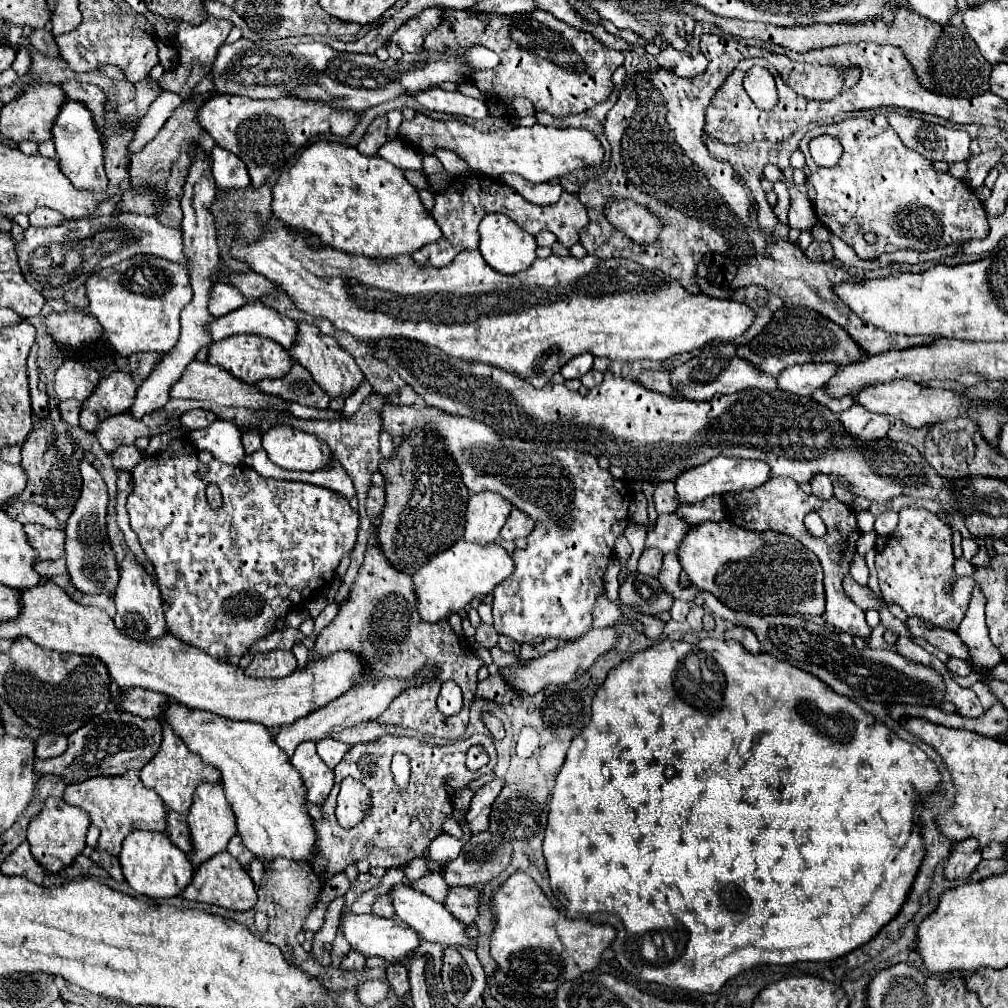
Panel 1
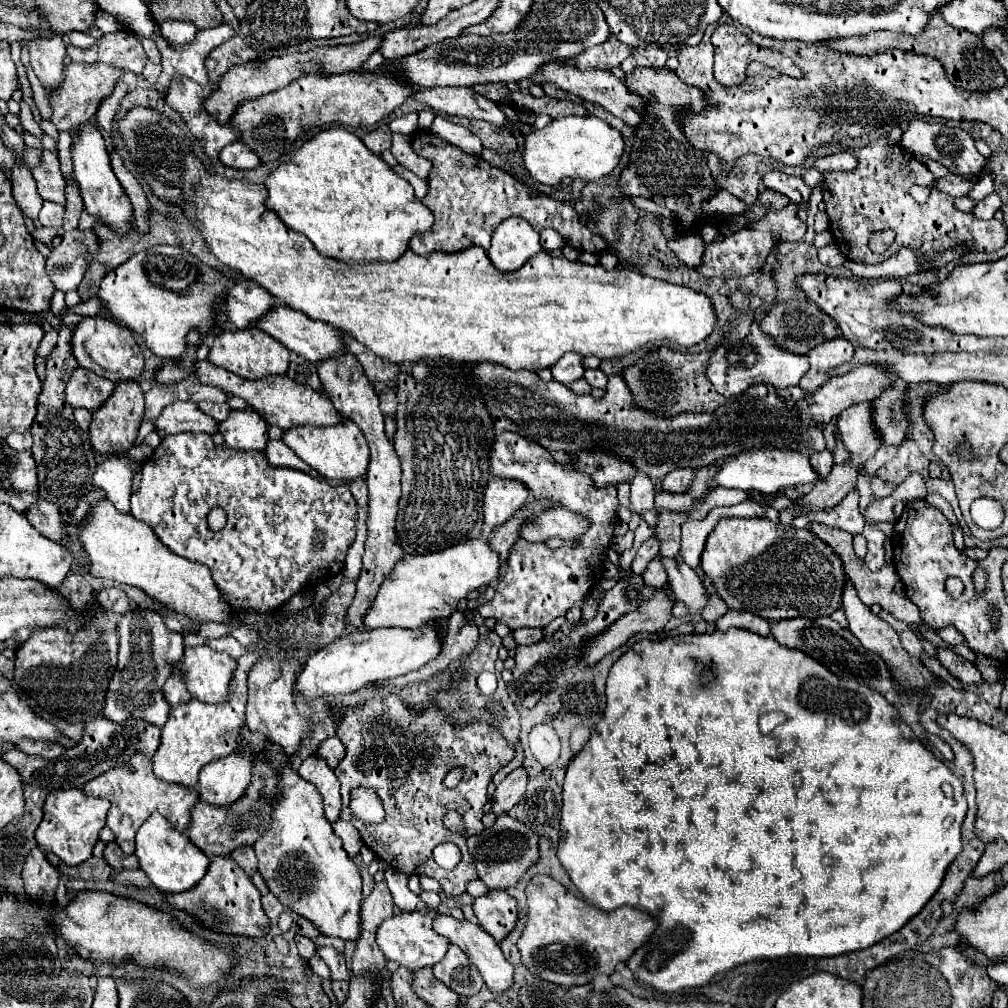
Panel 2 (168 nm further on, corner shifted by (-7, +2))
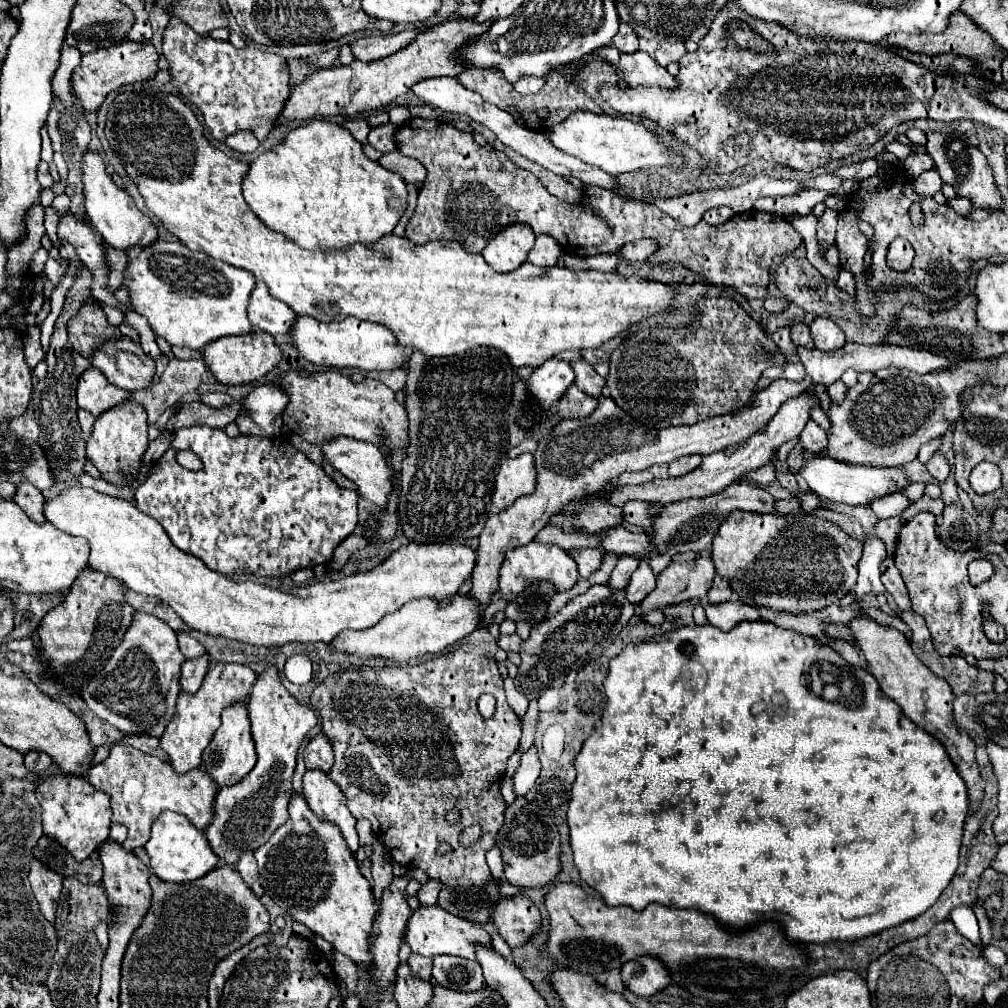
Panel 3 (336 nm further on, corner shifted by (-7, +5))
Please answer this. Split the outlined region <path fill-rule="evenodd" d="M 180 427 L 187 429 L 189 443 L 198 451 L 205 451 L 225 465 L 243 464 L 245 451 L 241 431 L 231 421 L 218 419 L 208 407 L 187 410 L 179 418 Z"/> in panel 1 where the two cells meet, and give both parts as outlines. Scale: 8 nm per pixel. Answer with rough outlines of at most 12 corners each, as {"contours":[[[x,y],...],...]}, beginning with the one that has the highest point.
{"contours":[[[208,407],[181,414],[180,427],[187,431],[206,428],[217,414]],[[216,419],[189,443],[225,465],[243,464],[241,431]]]}

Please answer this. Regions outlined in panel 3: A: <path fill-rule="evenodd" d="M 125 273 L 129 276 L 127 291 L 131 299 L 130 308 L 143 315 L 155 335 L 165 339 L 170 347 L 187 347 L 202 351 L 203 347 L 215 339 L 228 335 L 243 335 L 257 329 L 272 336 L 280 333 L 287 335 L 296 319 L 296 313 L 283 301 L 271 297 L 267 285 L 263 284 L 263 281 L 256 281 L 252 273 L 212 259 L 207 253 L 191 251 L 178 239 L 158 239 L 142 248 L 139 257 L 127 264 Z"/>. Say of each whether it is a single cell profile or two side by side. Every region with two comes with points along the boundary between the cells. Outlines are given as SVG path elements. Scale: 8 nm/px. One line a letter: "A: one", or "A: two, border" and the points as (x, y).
A: two, border (256, 281), (249, 293), (246, 306), (248, 320), (254, 329)

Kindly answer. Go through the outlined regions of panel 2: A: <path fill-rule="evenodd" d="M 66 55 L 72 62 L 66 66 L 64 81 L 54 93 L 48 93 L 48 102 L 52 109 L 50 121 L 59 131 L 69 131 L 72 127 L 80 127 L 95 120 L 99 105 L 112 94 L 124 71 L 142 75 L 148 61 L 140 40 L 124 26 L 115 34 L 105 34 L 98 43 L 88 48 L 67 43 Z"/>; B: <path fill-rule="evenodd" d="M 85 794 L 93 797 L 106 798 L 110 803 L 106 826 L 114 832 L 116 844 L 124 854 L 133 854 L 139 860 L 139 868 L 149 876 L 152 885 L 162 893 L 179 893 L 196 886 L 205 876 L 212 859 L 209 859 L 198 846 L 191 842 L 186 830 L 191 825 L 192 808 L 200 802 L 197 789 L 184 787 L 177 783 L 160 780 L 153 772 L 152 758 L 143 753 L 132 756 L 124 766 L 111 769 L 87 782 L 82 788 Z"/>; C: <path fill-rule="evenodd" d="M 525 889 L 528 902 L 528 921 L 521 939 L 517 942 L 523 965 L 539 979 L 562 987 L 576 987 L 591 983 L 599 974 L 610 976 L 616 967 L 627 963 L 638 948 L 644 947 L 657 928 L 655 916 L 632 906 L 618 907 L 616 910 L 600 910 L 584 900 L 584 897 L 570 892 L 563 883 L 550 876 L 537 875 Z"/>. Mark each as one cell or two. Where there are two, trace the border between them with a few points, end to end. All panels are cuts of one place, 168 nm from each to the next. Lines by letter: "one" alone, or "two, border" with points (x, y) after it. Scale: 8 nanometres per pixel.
A: two, border (72, 61), (86, 63), (98, 61), (124, 70)
B: two, border (185, 833), (176, 829), (161, 814), (154, 812), (138, 828), (135, 834), (134, 852)
C: one

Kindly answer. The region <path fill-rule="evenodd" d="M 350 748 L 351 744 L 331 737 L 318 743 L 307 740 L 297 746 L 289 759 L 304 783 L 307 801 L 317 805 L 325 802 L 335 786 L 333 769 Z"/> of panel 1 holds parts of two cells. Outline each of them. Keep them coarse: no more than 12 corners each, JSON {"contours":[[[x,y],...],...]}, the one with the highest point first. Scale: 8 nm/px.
{"contours":[[[327,737],[317,743],[317,754],[334,769],[351,744]],[[301,742],[289,759],[304,783],[306,800],[325,802],[333,769],[317,743]]]}

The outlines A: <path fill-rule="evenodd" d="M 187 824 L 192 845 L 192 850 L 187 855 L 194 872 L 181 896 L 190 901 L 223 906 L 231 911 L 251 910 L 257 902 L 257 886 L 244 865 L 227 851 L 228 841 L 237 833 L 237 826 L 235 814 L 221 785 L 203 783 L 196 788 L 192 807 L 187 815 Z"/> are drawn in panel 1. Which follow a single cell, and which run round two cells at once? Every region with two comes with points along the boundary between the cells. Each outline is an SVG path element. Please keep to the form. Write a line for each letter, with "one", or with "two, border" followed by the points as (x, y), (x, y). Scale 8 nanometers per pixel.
A: two, border (226, 851), (222, 850), (214, 853), (194, 869)

